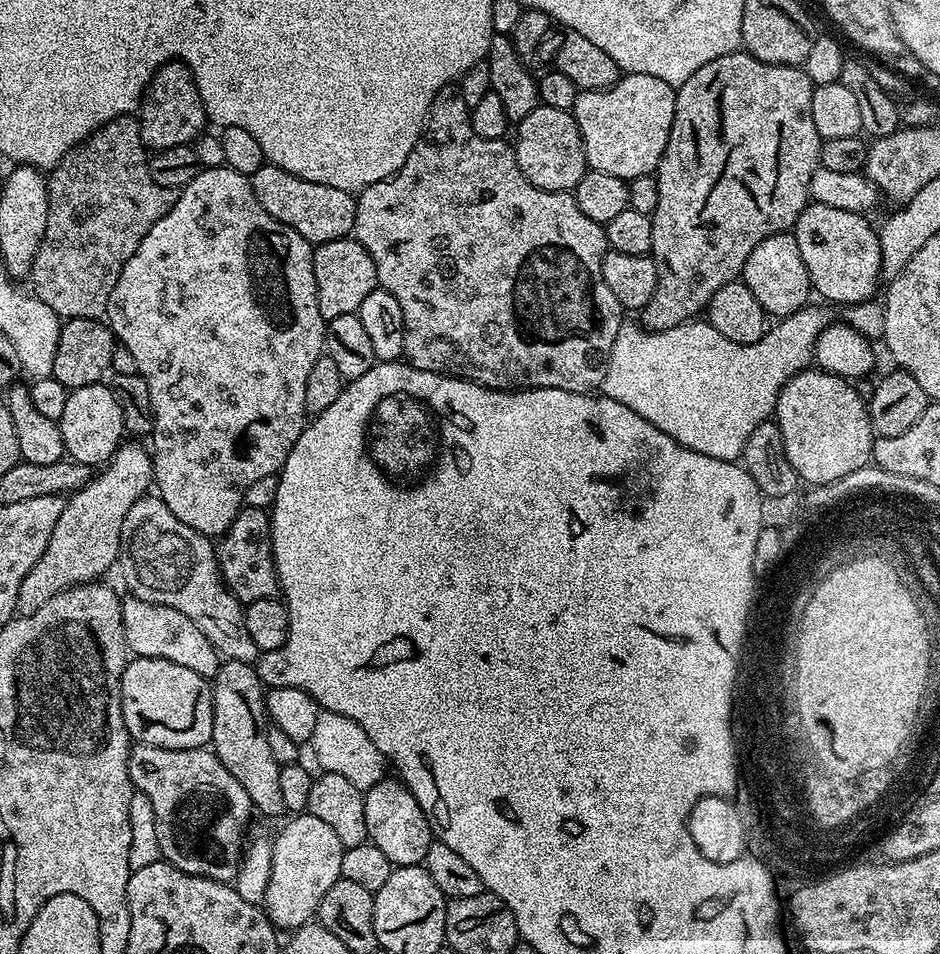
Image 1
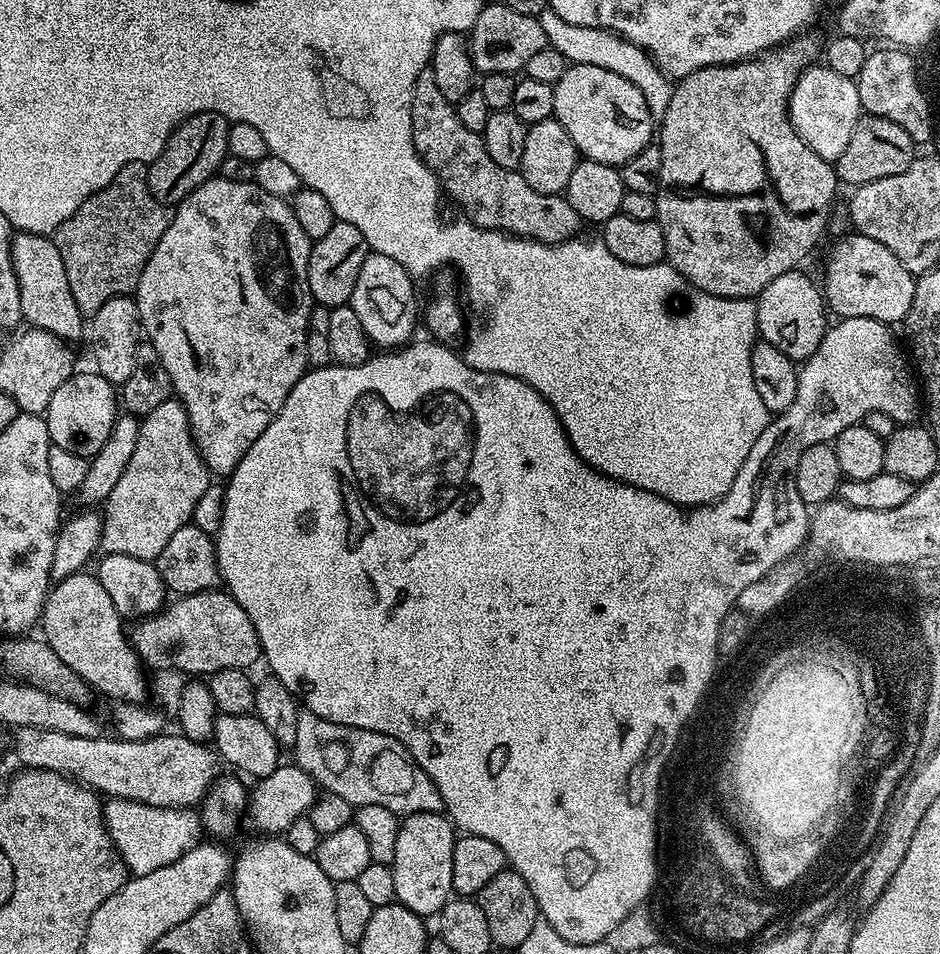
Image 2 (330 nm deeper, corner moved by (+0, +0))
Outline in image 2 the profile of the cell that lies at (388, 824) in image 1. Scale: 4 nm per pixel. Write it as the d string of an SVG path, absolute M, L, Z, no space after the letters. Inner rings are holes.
M415 812L413 816L405 816L400 820L398 842L394 845L394 862L390 865L394 874L394 890L396 900L406 906L414 914L422 918L435 917L443 910L443 906L453 895L452 874L454 846L458 839L457 829L447 815L439 812Z

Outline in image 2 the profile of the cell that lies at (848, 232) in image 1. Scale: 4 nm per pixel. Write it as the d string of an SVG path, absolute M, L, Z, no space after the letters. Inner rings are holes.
M851 234L845 240L840 240L832 248L828 256L828 269L822 279L822 291L827 307L832 308L840 318L870 318L889 326L899 325L908 316L910 306L914 302L914 290L916 289L917 277L882 242L874 242L874 238L866 238L859 234Z

